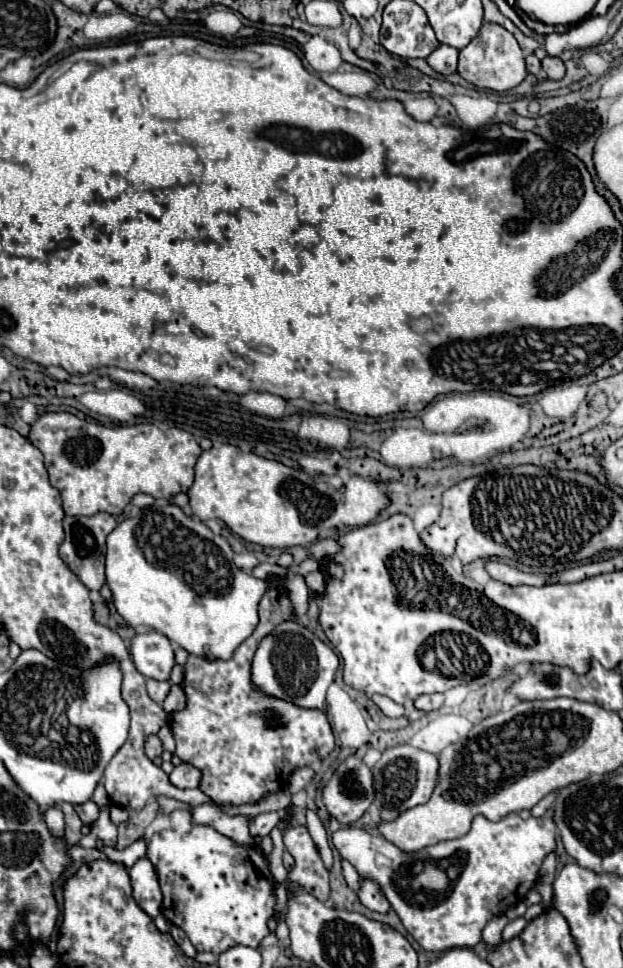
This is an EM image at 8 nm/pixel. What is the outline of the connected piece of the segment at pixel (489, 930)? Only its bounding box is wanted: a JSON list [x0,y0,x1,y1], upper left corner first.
[484,915,510,947]

